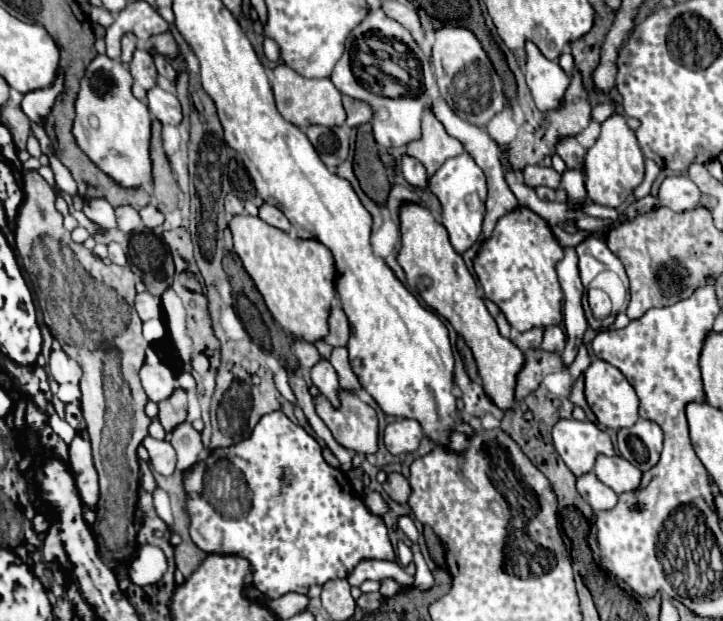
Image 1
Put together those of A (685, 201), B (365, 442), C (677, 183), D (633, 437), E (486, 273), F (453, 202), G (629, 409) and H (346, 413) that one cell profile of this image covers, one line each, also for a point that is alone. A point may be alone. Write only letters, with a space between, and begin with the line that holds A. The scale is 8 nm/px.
A C
B H
D
E
F
G

